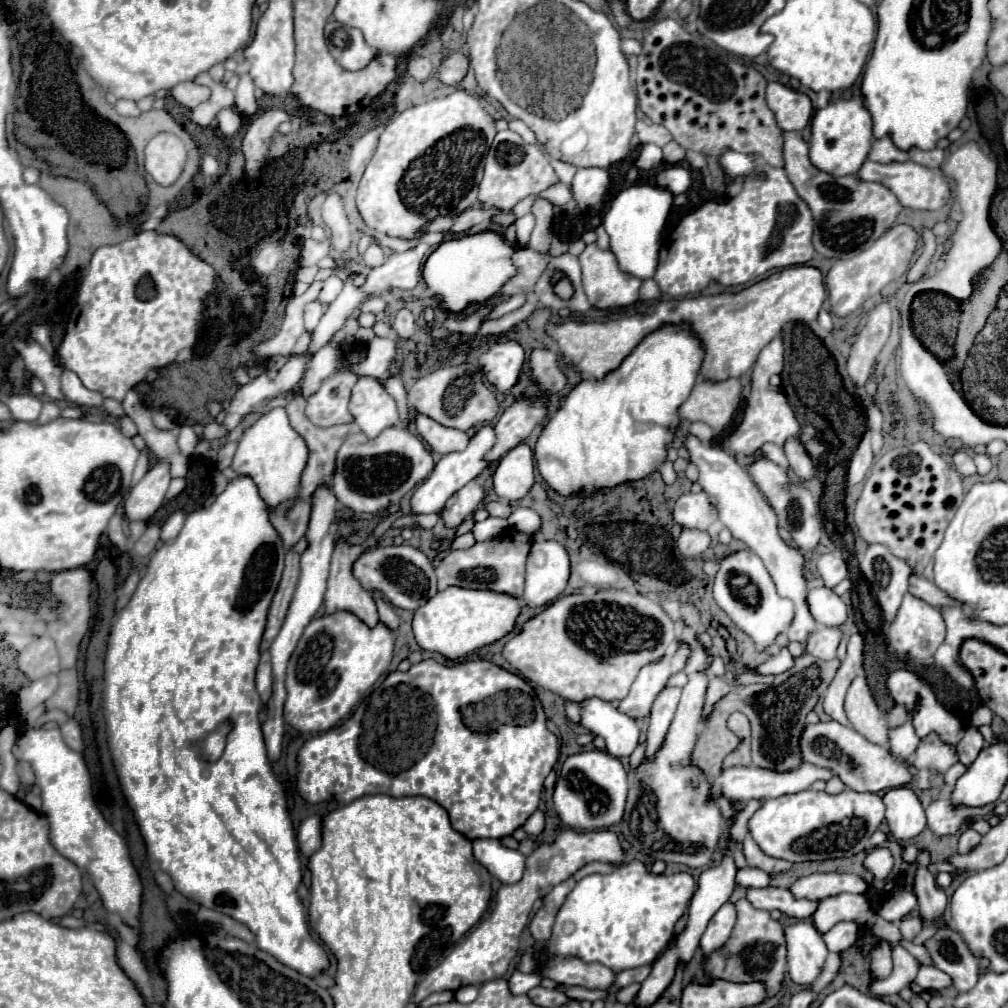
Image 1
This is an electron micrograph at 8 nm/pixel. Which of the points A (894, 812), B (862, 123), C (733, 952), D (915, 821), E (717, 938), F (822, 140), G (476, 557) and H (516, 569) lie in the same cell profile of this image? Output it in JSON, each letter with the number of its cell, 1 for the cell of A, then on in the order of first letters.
{"A":1,"B":2,"C":3,"D":1,"E":4,"F":2,"G":5,"H":5}

